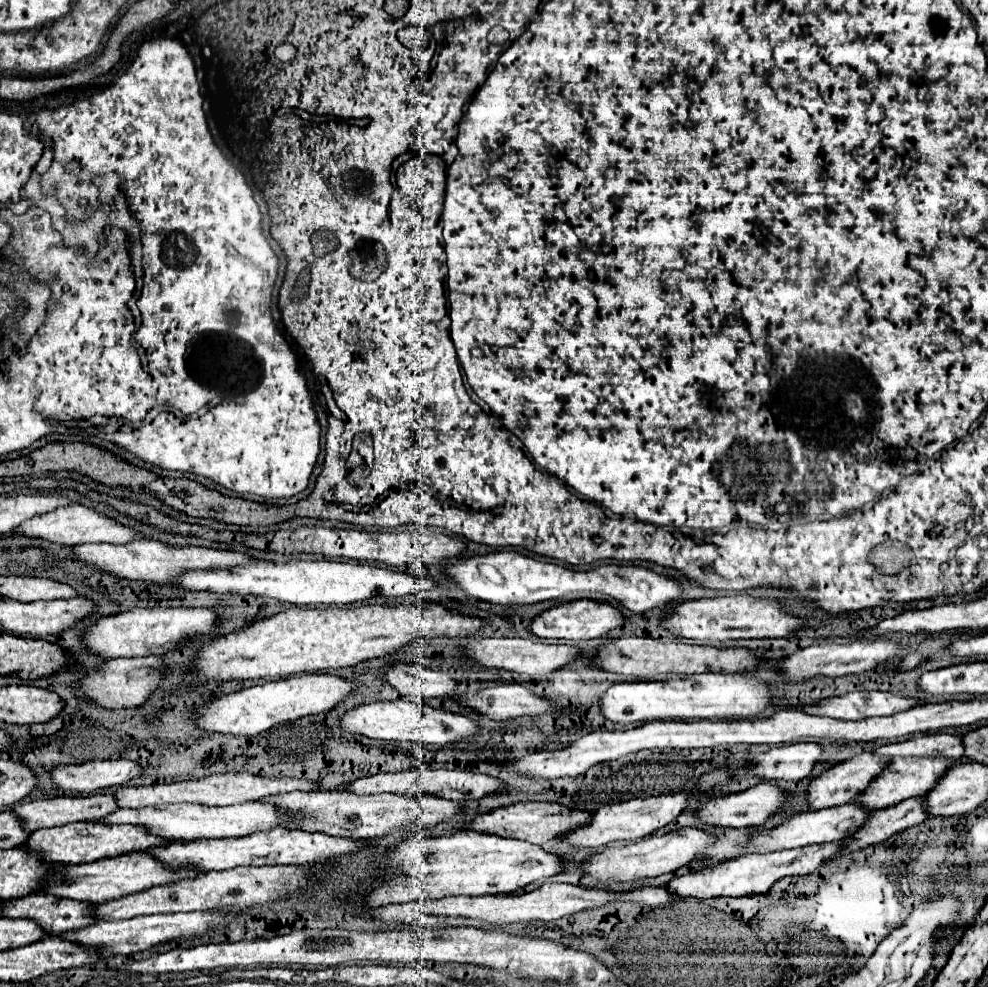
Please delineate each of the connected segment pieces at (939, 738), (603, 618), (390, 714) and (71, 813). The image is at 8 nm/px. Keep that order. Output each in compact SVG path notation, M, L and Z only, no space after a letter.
M923 734L923 736L913 736L911 740L905 742L895 742L895 744L885 744L873 754L883 756L883 758L943 758L943 760L957 760L961 758L961 736L957 734Z
M573 600L567 604L553 606L539 616L533 618L529 624L529 632L537 638L563 638L563 640L591 640L591 638L603 638L609 630L623 624L623 616L617 608L593 600Z
M395 700L395 702L369 702L361 704L353 710L343 712L341 728L351 734L361 734L373 740L405 740L405 742L419 742L419 744L437 744L447 746L457 740L469 740L479 732L479 724L469 716L451 714L445 710L437 710L431 706Z
M89 794L89 796L57 796L41 798L13 806L13 812L25 826L25 832L39 828L63 826L69 822L87 822L103 818L117 808L111 794Z

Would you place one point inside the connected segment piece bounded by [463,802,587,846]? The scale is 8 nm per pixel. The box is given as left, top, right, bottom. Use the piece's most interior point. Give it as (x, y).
(537, 822)

